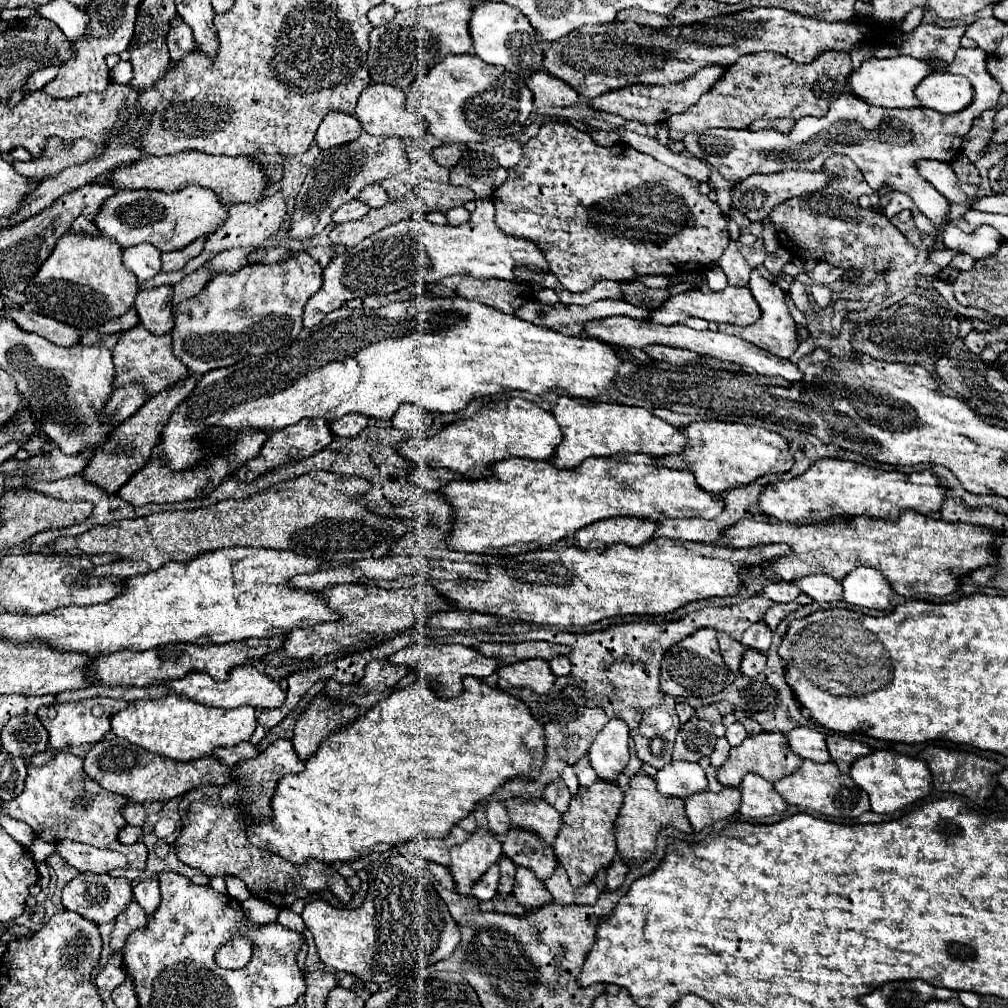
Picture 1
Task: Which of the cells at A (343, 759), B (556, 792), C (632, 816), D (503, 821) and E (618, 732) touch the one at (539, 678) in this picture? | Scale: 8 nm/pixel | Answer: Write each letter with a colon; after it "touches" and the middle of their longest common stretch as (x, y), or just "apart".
A: touches (504, 689)
B: apart
C: apart
D: apart
E: apart

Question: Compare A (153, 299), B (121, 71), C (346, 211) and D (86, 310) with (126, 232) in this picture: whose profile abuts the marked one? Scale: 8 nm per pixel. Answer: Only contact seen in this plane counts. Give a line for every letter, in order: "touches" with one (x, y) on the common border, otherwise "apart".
A: apart
B: apart
C: apart
D: touches (113, 240)

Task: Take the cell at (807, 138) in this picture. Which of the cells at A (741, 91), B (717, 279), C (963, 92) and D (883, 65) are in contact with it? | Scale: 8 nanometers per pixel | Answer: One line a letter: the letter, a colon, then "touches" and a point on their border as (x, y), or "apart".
A: touches (717, 127)
B: apart
C: touches (969, 84)
D: touches (872, 106)

